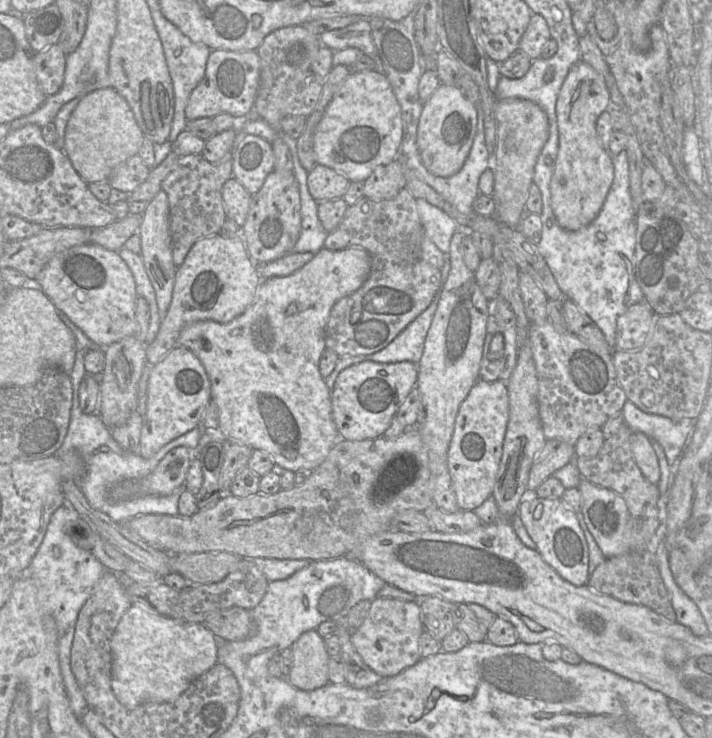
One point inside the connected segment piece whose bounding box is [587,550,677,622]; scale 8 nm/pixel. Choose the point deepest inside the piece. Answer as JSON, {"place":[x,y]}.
{"place":[634,577]}

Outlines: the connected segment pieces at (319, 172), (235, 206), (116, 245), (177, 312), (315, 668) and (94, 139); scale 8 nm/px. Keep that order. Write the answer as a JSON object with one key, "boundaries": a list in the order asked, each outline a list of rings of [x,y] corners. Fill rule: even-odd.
{"boundaries":[[[[316,164],[307,177],[308,190],[317,202],[343,198],[349,183],[344,175],[321,164]]],[[[231,177],[222,187],[222,200],[227,219],[242,227],[247,219],[252,195],[236,178]]],[[[129,213],[125,218],[100,228],[90,230],[91,243],[110,251],[119,251],[132,235],[140,234],[142,214]]],[[[214,234],[196,241],[184,262],[177,268],[172,300],[167,314],[160,322],[159,331],[154,341],[146,345],[147,364],[149,366],[155,365],[175,348],[180,332],[187,325],[197,321],[228,323],[242,314],[255,299],[261,281],[258,264],[251,259],[239,236],[226,238],[220,234]]],[[[316,630],[303,633],[291,646],[292,669],[288,682],[296,689],[313,691],[329,683],[329,655],[324,639]]],[[[113,87],[102,88],[80,98],[66,126],[63,151],[87,184],[108,182],[117,166],[138,154],[144,137],[125,98]]]]}

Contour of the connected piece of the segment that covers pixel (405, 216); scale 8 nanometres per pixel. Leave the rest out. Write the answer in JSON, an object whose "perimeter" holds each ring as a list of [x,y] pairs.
{"perimeter":[[[404,187],[392,199],[374,201],[363,196],[348,206],[337,228],[324,241],[324,248],[342,250],[360,246],[371,256],[371,270],[364,284],[340,298],[332,307],[325,328],[325,347],[339,357],[374,354],[394,340],[432,302],[440,284],[441,269],[423,260],[420,254],[423,226],[416,199]]]}

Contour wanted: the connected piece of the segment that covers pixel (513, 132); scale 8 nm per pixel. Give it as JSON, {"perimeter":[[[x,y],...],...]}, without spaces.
{"perimeter":[[[520,98],[497,100],[495,117],[496,149],[490,165],[494,173],[494,216],[510,228],[519,228],[523,215],[527,213],[525,204],[533,182],[535,164],[549,137],[549,122],[540,106]]]}

